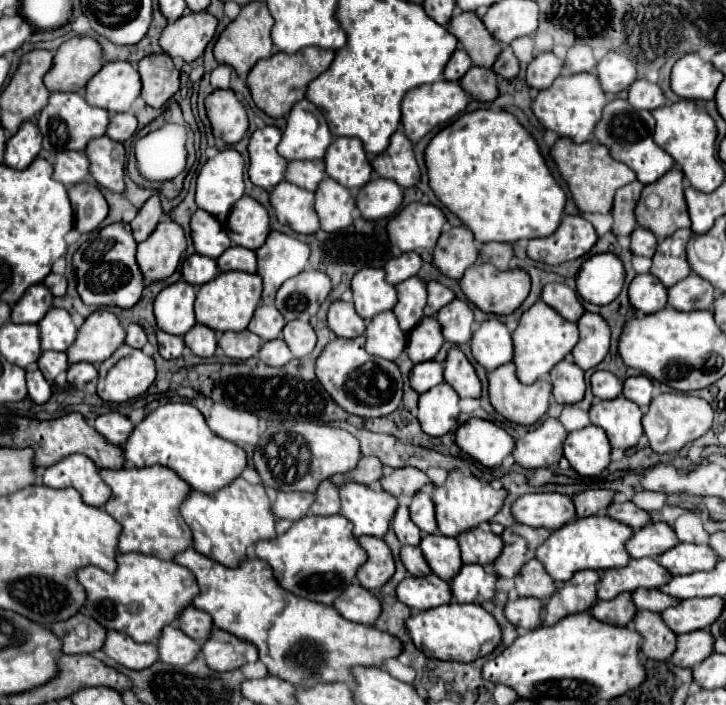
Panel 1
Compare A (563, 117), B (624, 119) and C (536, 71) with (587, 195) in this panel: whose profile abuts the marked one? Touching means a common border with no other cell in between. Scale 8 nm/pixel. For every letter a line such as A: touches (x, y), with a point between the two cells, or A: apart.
A: touches (575, 141)
B: touches (614, 158)
C: apart

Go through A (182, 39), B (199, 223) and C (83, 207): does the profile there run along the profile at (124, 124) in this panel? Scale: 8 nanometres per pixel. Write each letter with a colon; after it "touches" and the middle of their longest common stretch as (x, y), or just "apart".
A: apart
B: apart
C: apart

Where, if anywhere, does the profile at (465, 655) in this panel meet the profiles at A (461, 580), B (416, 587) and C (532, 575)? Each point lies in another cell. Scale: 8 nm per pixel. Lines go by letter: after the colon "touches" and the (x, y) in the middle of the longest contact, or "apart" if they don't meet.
A: touches (468, 602)
B: touches (433, 607)
C: apart

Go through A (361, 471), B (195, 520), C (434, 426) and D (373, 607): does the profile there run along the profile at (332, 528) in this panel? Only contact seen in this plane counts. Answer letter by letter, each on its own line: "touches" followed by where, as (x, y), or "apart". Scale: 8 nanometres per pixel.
A: apart
B: touches (266, 539)
C: apart
D: touches (343, 591)

